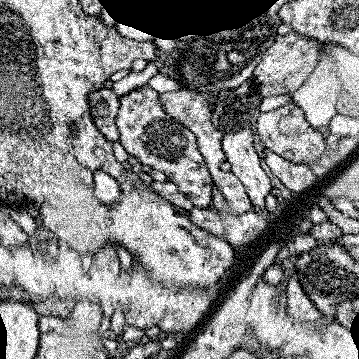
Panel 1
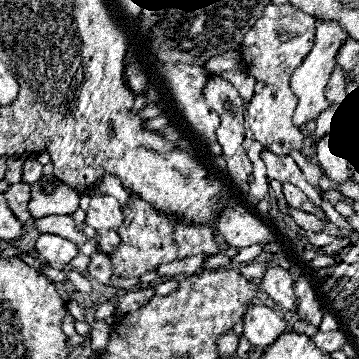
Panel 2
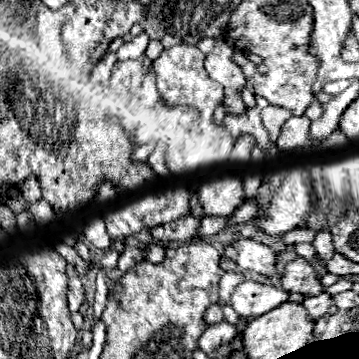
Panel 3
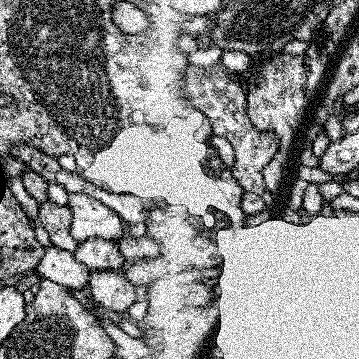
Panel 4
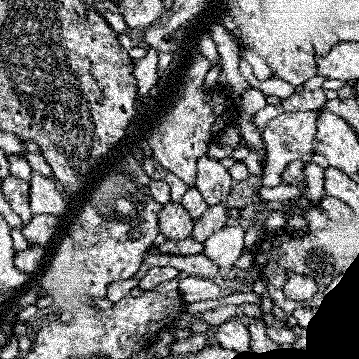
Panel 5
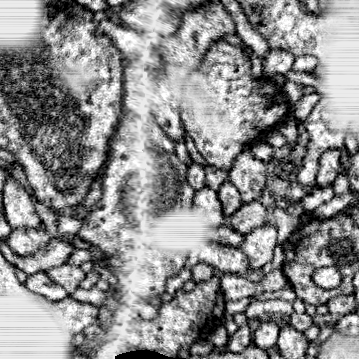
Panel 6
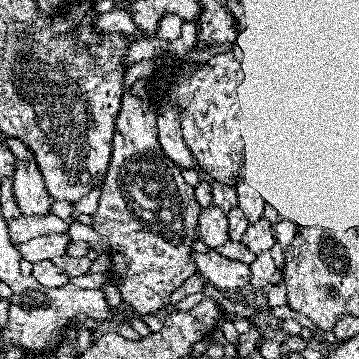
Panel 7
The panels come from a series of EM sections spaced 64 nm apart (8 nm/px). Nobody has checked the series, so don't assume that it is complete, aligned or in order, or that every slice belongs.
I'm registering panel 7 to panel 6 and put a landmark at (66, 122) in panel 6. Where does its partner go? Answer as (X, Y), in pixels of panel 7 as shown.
(74, 109)

